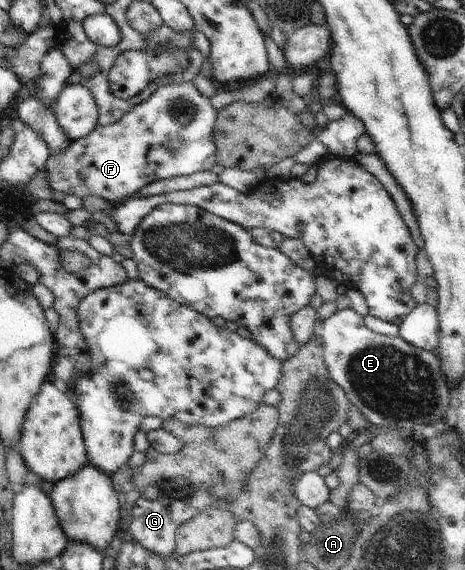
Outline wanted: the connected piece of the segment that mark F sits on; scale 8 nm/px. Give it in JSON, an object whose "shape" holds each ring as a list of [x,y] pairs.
{"shape":[[[174,82],[158,87],[147,101],[136,105],[118,122],[106,126],[97,123],[91,133],[72,142],[64,152],[51,155],[44,168],[50,187],[58,195],[53,200],[54,206],[57,208],[62,205],[62,196],[70,194],[81,199],[97,195],[110,203],[118,202],[120,199],[134,196],[155,182],[211,170],[217,163],[214,138],[216,119],[217,110],[211,105],[211,99],[204,97],[192,82]]]}

